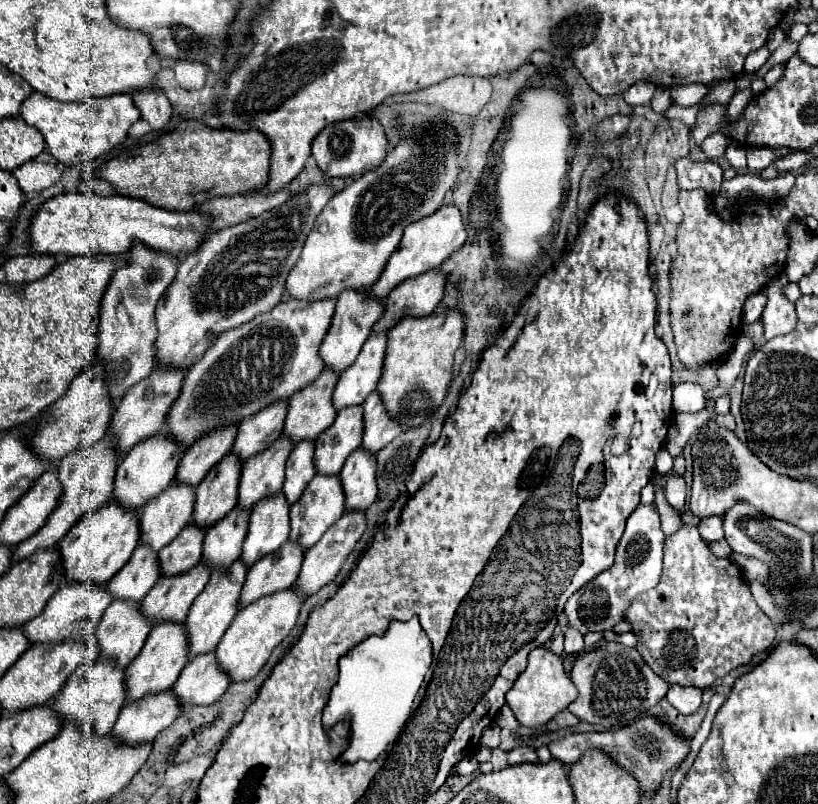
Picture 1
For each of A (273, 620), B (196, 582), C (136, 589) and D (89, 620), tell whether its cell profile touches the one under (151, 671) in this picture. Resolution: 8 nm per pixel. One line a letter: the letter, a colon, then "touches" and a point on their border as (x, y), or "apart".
A: apart
B: touches (168, 620)
C: apart
D: apart

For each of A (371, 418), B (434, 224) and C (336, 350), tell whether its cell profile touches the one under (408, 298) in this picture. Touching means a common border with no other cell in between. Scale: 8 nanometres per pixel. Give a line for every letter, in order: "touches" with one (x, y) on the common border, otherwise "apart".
A: apart
B: touches (410, 277)
C: touches (384, 307)

